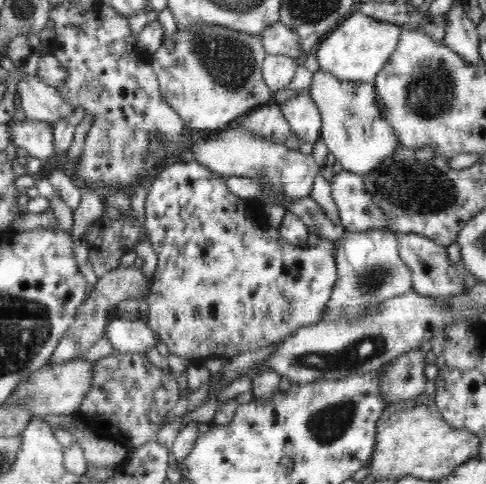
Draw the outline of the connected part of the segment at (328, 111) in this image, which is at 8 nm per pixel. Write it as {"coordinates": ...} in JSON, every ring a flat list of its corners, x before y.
{"coordinates":[[319,69,314,75,309,93,321,113,322,127,320,138,328,146,332,155,335,155,336,161,341,163,341,169,365,176,384,158,393,154,400,145,395,131,386,119,386,114,384,114,382,103,377,97,373,82,341,81,332,73]]}

